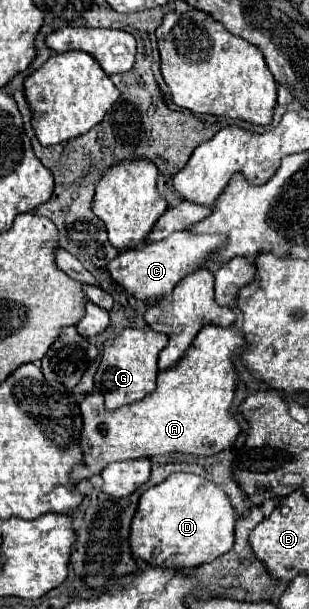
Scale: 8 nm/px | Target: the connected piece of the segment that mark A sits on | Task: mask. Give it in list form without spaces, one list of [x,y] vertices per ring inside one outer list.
[[[205,326],[175,366],[159,370],[155,392],[141,402],[107,412],[101,406],[103,396],[89,392],[79,404],[83,416],[79,446],[89,476],[101,474],[107,464],[117,460],[151,458],[171,452],[213,456],[231,446],[239,434],[239,426],[229,414],[237,382],[233,356],[243,350],[245,340],[235,332],[235,326]]]

